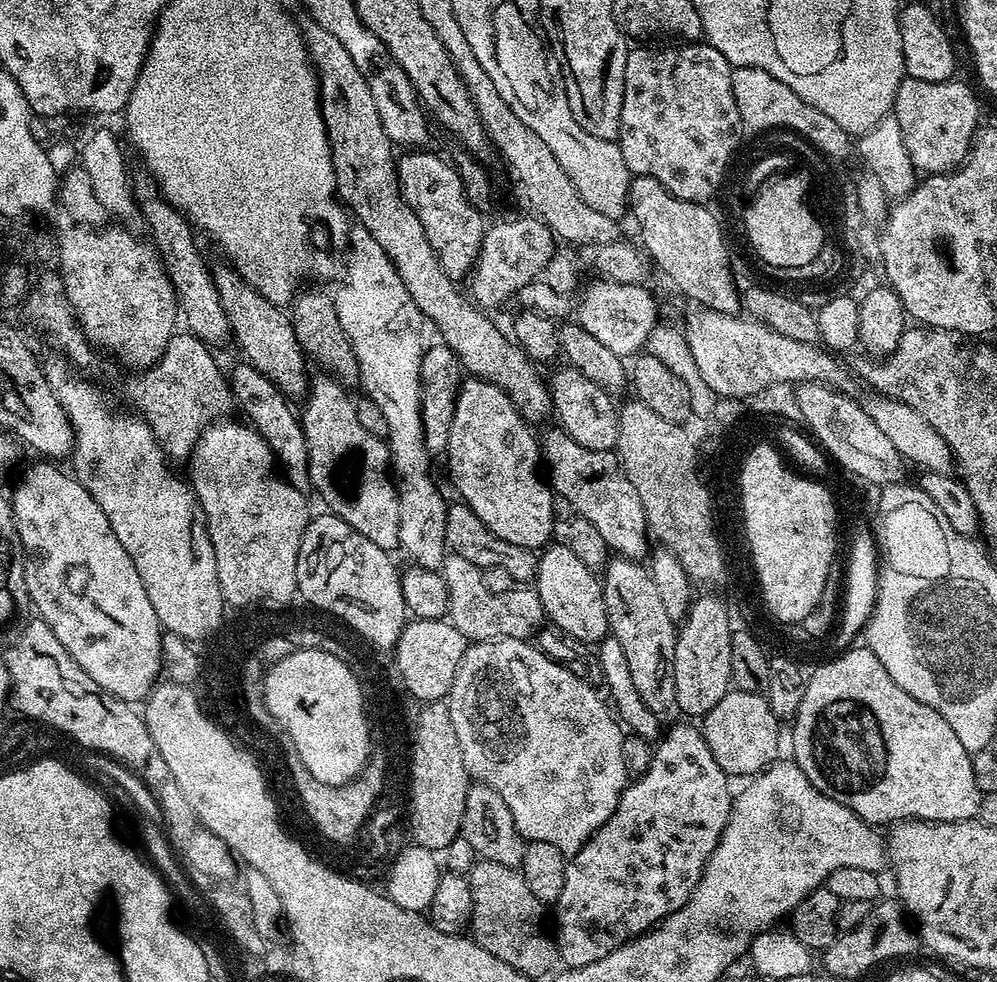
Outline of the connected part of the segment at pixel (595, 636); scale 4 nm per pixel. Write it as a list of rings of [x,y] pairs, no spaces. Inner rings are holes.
[[[552,542],[539,553],[534,587],[544,607],[545,617],[566,635],[572,635],[587,646],[595,646],[609,635],[601,577],[570,550],[567,543]]]

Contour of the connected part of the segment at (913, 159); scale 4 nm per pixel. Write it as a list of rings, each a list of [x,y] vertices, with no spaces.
[[[905,75],[896,91],[892,112],[898,118],[898,126],[902,126],[906,154],[910,154],[910,162],[920,174],[939,174],[959,168],[972,148],[981,123],[980,104],[971,86],[959,78],[922,82],[922,78]]]

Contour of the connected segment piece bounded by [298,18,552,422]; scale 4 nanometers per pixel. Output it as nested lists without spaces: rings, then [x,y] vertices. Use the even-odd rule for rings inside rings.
[[[310,18],[299,21],[300,35],[304,38],[304,47],[308,49],[308,57],[312,60],[312,66],[316,69],[316,82],[320,86],[320,113],[324,119],[324,130],[328,135],[328,145],[332,151],[332,165],[336,175],[336,194],[342,201],[345,209],[350,210],[351,215],[357,216],[359,227],[367,230],[374,240],[386,250],[390,262],[398,270],[398,276],[402,282],[406,282],[406,290],[410,290],[410,298],[414,298],[414,306],[423,314],[425,321],[430,322],[440,331],[439,339],[451,348],[461,369],[471,377],[488,380],[494,386],[498,386],[509,398],[512,405],[520,411],[521,416],[529,422],[544,420],[552,412],[552,393],[549,385],[540,377],[541,369],[532,359],[521,350],[515,339],[509,338],[488,317],[487,311],[481,310],[467,295],[459,292],[457,281],[451,280],[442,270],[434,250],[430,246],[430,238],[426,238],[426,230],[422,230],[422,222],[418,222],[418,214],[410,210],[406,202],[404,192],[400,189],[400,175],[396,172],[398,163],[397,153],[394,151],[392,140],[382,130],[382,118],[378,118],[378,106],[374,106],[374,97],[370,94],[370,86],[354,66],[354,58],[346,54],[346,46],[330,34],[330,30],[322,30],[318,22]]]

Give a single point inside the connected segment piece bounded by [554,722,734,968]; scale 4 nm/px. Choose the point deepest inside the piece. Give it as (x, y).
(642, 865)

